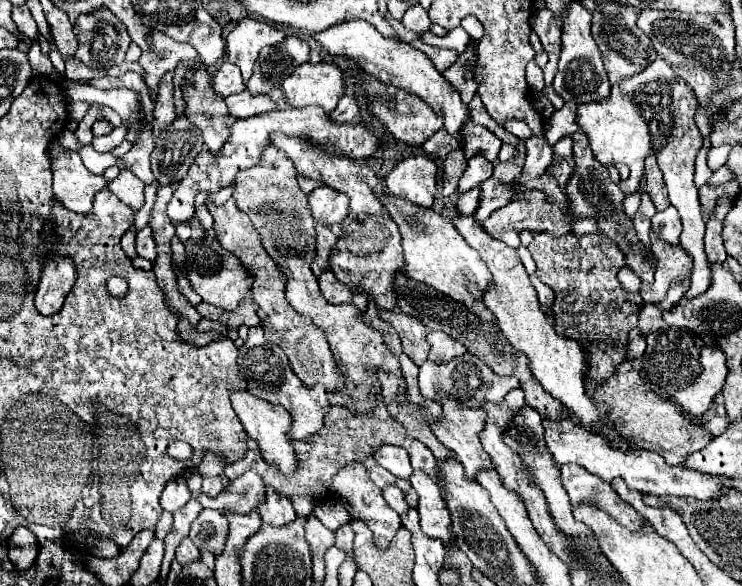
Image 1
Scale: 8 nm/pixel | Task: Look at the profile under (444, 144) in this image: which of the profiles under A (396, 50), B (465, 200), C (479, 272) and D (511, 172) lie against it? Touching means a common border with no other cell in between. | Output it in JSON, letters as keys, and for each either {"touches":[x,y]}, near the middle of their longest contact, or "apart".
{"A":{"touches":[452,134]},"B":"apart","C":"apart","D":"apart"}

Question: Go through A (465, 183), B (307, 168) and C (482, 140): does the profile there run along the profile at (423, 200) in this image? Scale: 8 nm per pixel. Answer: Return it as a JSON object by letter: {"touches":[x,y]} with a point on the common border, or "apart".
{"A":"apart","B":{"touches":[384,187]},"C":"apart"}

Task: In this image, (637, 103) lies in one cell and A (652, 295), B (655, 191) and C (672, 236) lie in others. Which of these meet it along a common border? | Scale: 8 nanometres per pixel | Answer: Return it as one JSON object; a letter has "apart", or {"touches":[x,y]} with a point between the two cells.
{"A":{"touches":[685,252]},"B":{"touches":[660,172]},"C":{"touches":[680,222]}}

